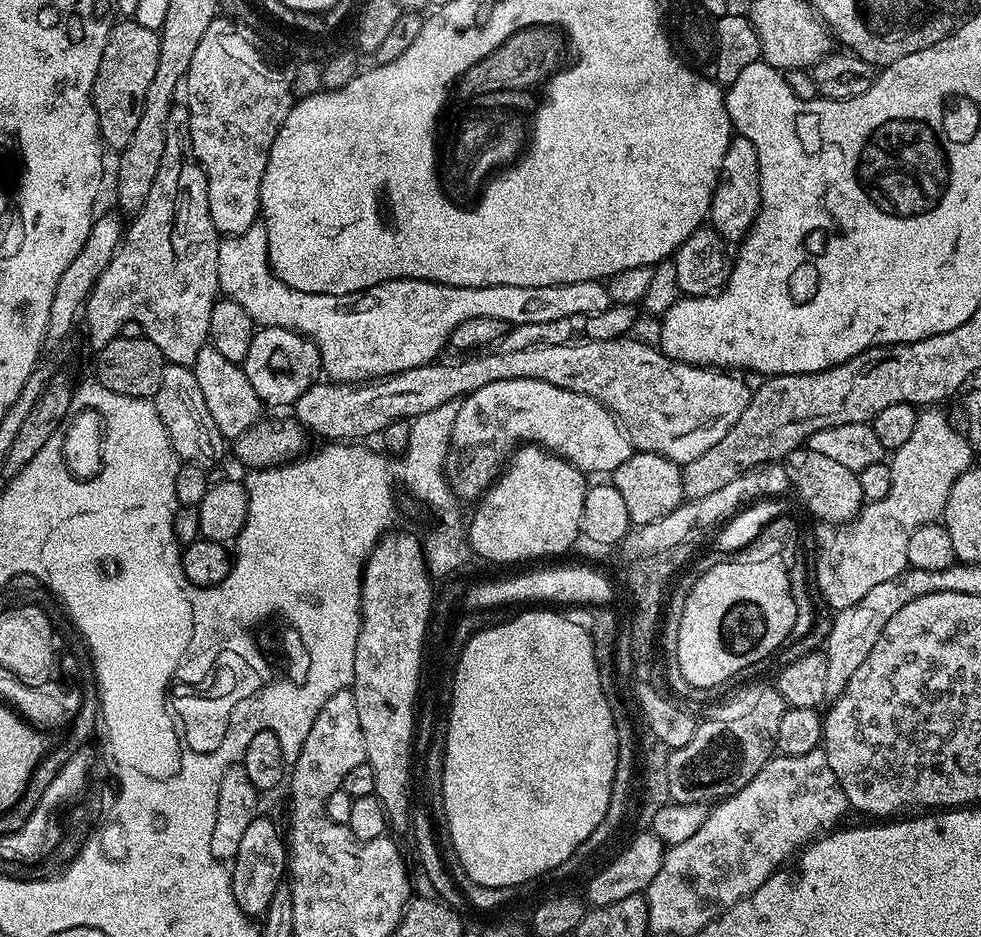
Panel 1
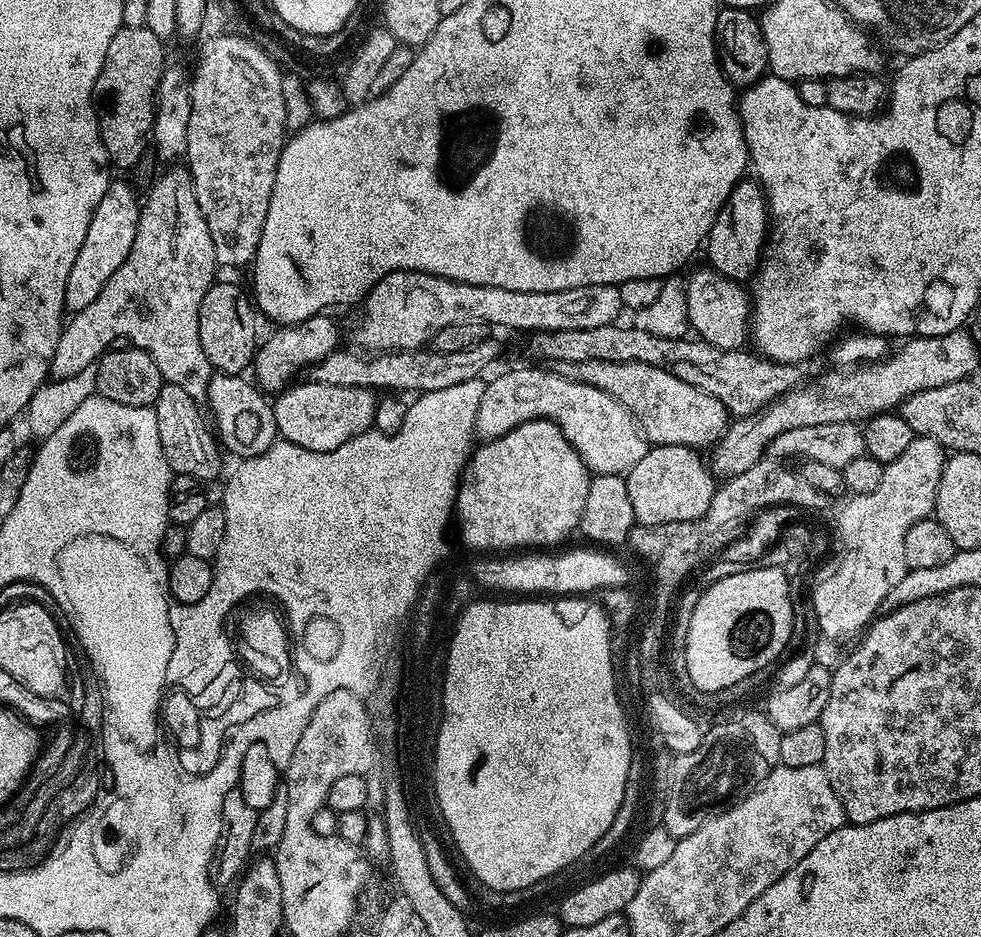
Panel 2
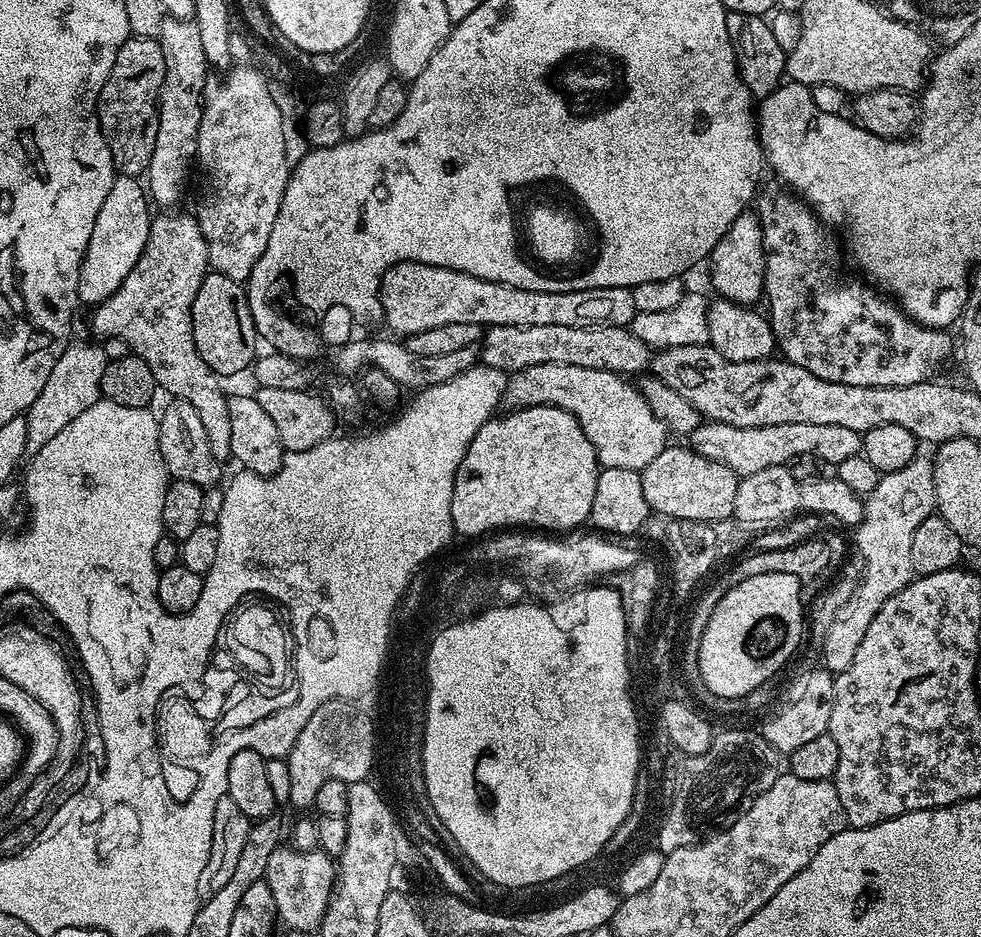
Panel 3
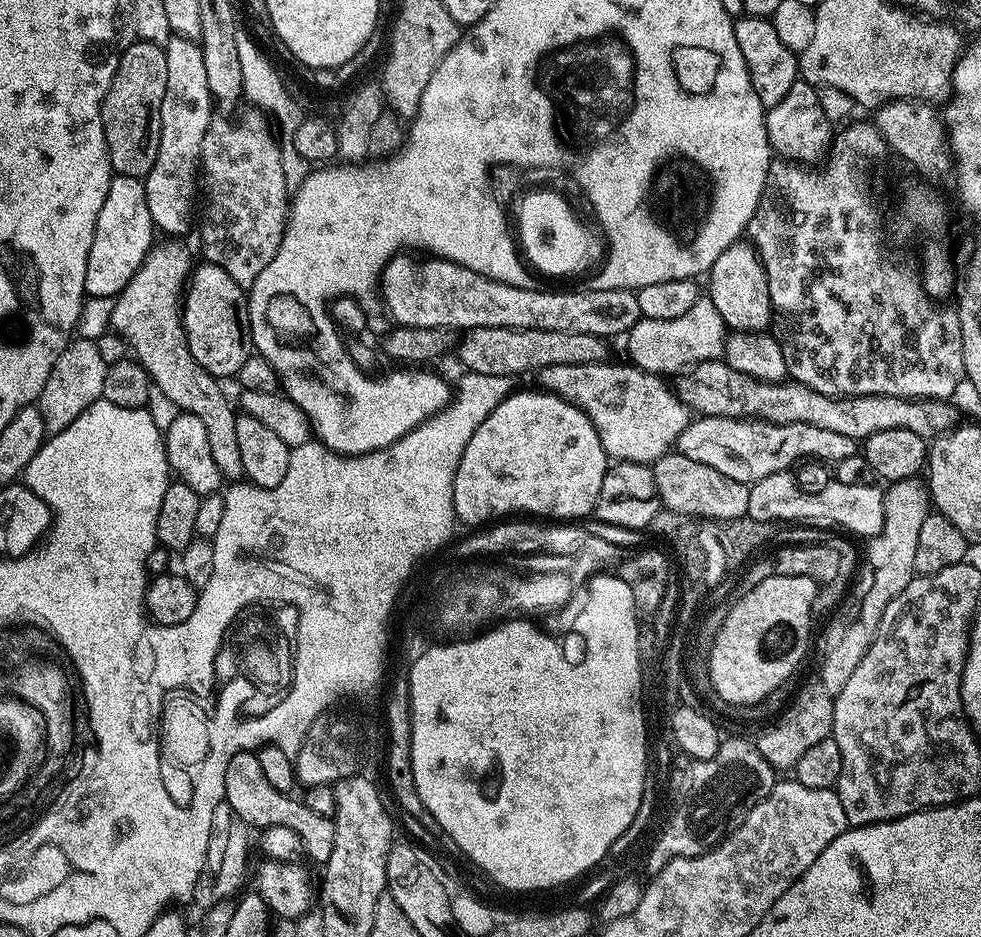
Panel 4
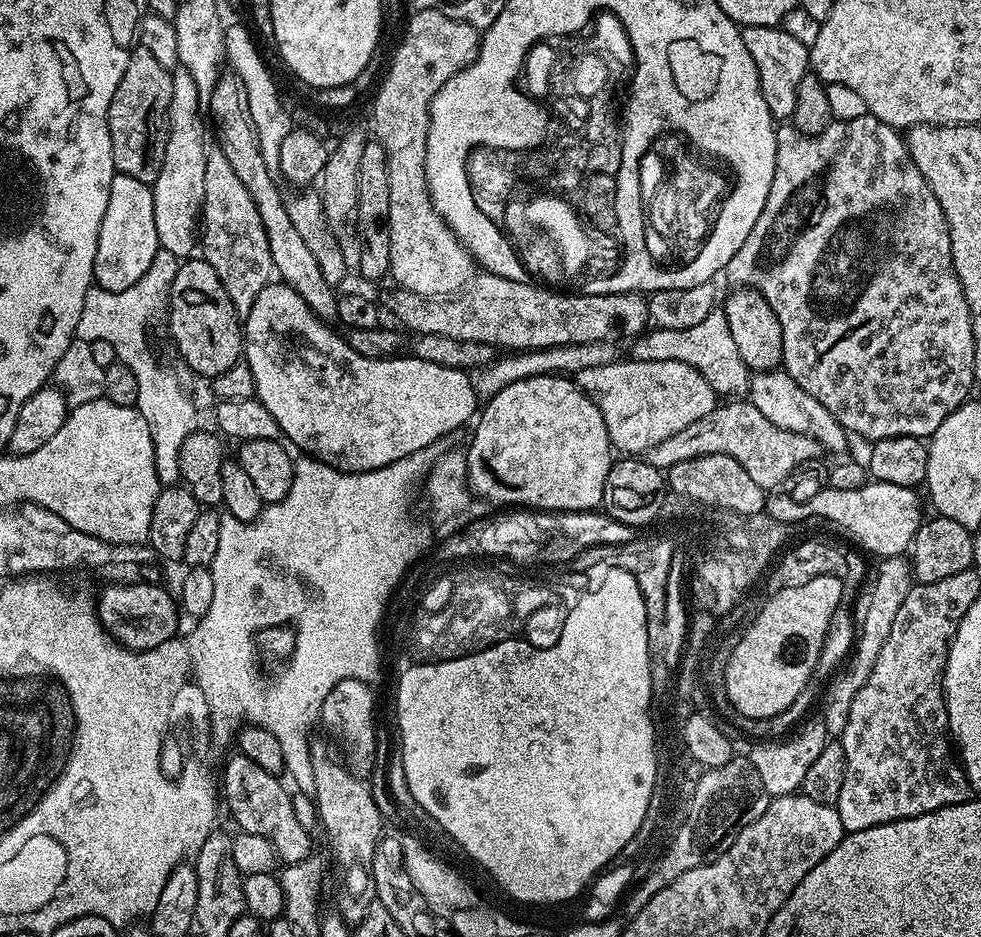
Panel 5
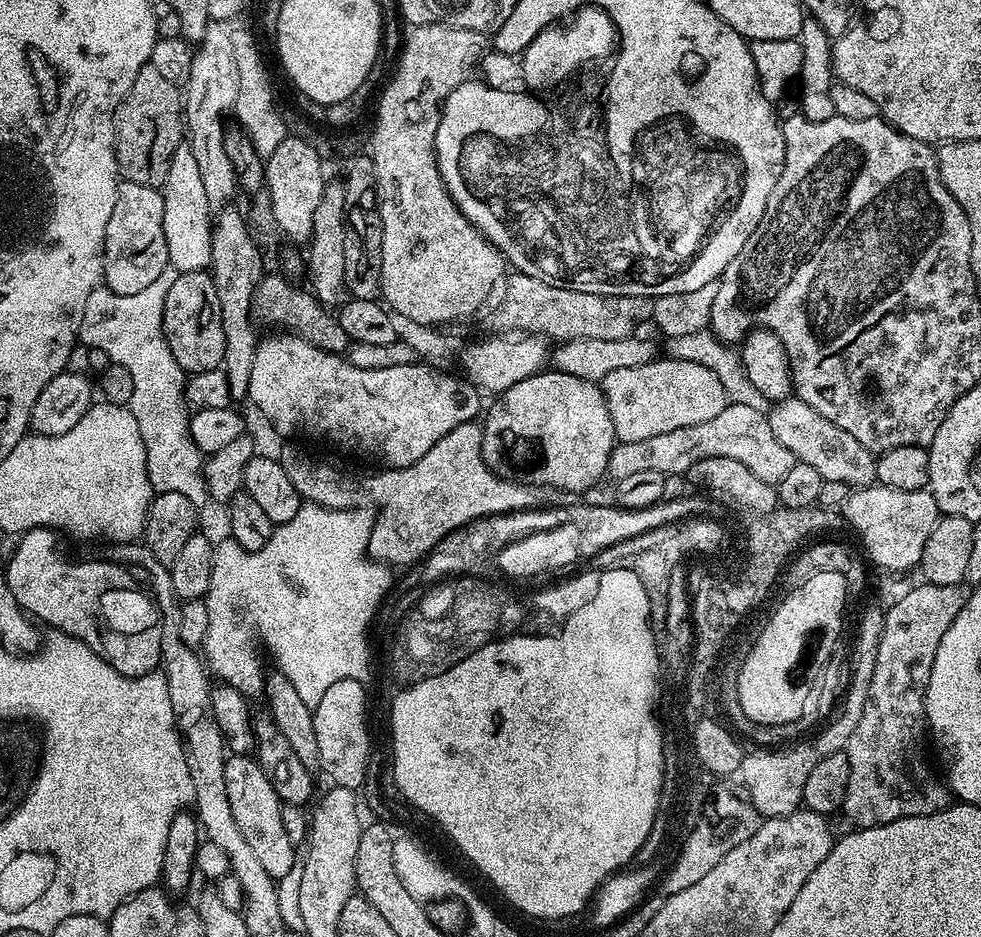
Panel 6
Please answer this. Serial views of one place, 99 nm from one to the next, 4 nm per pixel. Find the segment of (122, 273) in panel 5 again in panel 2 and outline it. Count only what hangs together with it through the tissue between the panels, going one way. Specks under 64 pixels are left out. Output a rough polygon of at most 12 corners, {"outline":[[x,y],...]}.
{"outline":[[126,185],[98,202],[64,306],[86,310],[134,246],[141,207]]}

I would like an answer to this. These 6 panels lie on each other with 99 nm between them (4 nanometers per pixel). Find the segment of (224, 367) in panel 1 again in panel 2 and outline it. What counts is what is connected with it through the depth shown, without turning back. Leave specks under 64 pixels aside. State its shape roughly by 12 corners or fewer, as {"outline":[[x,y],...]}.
{"outline":[[213,371],[206,404],[236,458],[278,440],[269,397],[251,379]]}

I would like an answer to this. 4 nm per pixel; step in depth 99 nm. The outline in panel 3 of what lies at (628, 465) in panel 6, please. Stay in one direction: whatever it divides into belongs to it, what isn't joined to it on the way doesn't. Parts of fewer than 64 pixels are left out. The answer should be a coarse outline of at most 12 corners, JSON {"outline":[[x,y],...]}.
{"outline":[[701,423],[695,452],[743,478],[796,455],[861,455],[847,426]]}

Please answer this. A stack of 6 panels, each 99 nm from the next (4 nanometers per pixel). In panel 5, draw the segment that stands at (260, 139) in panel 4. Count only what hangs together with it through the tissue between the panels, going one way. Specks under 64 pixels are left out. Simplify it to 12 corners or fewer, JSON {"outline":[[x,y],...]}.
{"outline":[[219,146],[202,259],[239,316],[273,279],[266,226]]}

